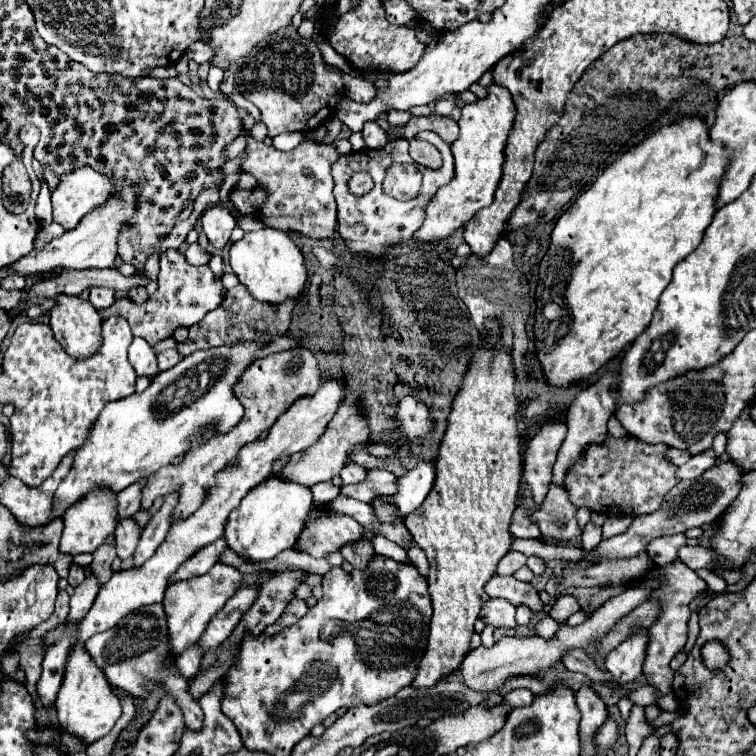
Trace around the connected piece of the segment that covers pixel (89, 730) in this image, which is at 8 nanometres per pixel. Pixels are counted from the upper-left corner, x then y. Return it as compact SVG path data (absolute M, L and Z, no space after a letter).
M73 646L73 650L69 652L69 660L65 664L65 676L57 692L55 704L61 728L79 736L87 744L109 734L109 730L121 716L121 700L115 694L115 688L109 684L101 668L93 662L91 654L83 646Z

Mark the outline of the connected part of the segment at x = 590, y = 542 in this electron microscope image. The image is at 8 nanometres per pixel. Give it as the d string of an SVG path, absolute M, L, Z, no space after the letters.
M590 521L583 529L581 546L584 550L592 550L602 540L602 528Z

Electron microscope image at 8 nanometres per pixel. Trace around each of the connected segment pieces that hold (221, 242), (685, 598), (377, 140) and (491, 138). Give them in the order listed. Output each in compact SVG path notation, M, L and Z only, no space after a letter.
M215 204L201 214L201 228L207 234L211 246L223 248L231 238L231 230L235 228L235 218L225 206Z
M675 560L673 564L669 564L665 568L655 568L655 570L661 570L665 574L665 582L659 588L659 592L653 594L653 598L661 600L661 616L649 628L649 648L647 648L647 658L645 658L645 664L643 664L643 672L645 672L647 680L649 680L649 684L653 684L657 688L657 698L654 703L660 708L660 698L663 694L671 692L669 684L673 680L673 670L669 668L669 662L687 642L687 620L691 616L689 602L699 592L703 592L707 588L707 584L705 584L705 580L701 580L697 576L695 570L687 568L681 560Z
M365 122L363 126L363 138L365 138L365 144L371 148L371 150L377 150L377 148L383 148L389 138L387 138L387 132L377 124L377 122Z
M497 82L487 86L487 96L477 100L475 104L467 104L461 108L459 138L451 144L451 152L455 156L455 178L445 188L437 190L437 196L431 200L425 218L425 224L415 232L417 240L441 240L455 232L457 228L465 226L477 210L489 206L493 202L493 194L501 182L503 162L505 162L505 144L509 132L513 128L517 110L513 96L507 88L499 86Z

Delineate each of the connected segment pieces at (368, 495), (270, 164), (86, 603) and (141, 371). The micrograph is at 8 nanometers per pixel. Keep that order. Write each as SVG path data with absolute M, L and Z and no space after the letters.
M367 470L365 482L341 486L343 496L349 496L361 502L371 502L373 496L377 494L395 494L395 492L397 492L397 476L387 470Z
M241 130L239 136L247 138L241 172L255 176L261 190L267 192L267 200L259 210L259 220L263 222L263 226L285 232L297 230L313 238L325 238L335 234L337 208L331 194L331 164L339 158L337 148L331 144L317 144L305 140L295 150L281 152L275 146L265 146L263 142L255 140L247 130Z
M91 572L71 594L71 612L67 620L81 620L81 616L85 616L85 612L89 612L89 608L93 606L93 600L97 598L99 588L101 588L101 582Z
M133 338L131 346L129 346L129 362L139 376L153 378L159 372L153 348L141 338Z

